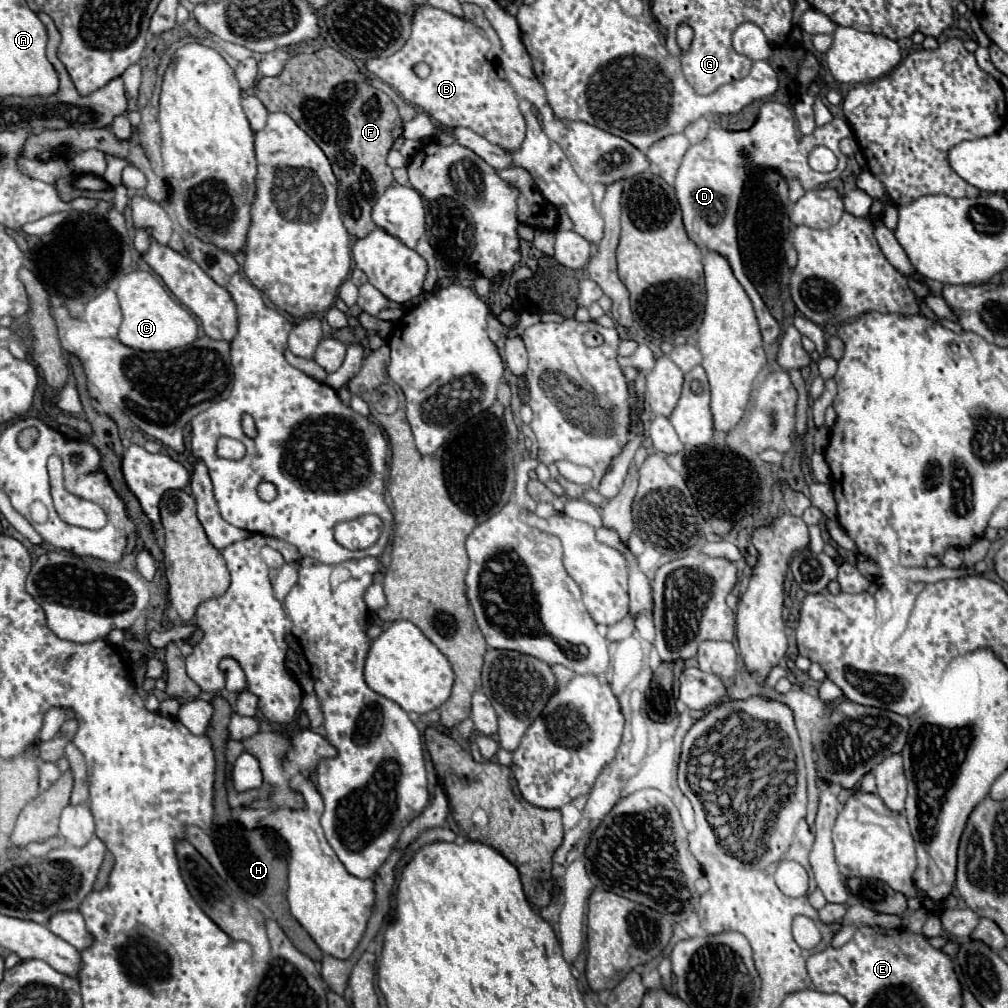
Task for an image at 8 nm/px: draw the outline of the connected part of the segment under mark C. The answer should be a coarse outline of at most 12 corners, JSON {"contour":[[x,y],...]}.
{"contour":[[147,271],[117,285],[117,339],[171,351],[197,339],[193,315]]}

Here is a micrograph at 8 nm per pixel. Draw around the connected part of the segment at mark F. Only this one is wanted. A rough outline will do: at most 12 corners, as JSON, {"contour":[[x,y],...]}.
{"contour":[[325,47],[253,91],[315,139],[359,239],[393,185],[397,105]]}

